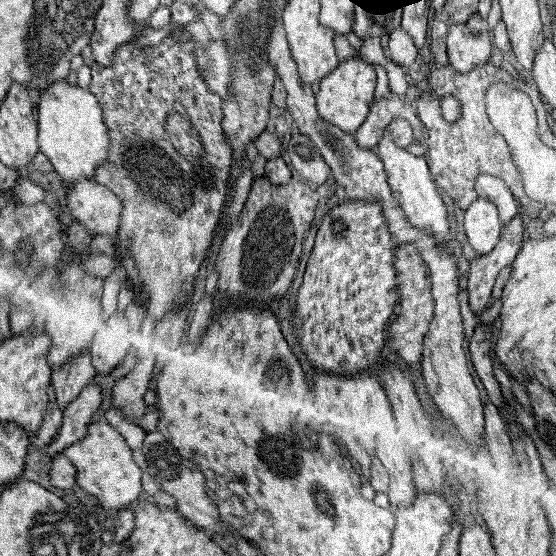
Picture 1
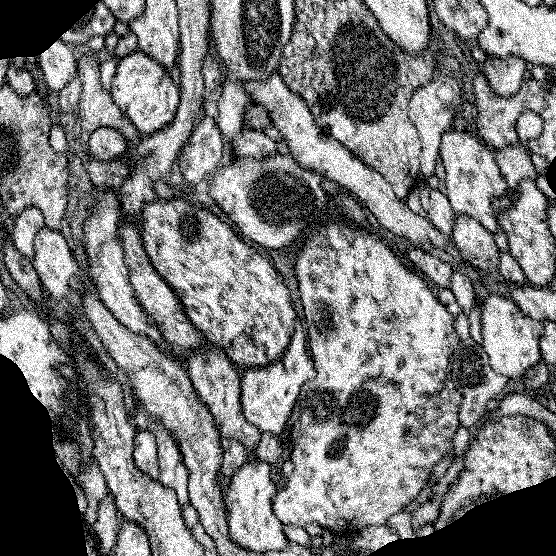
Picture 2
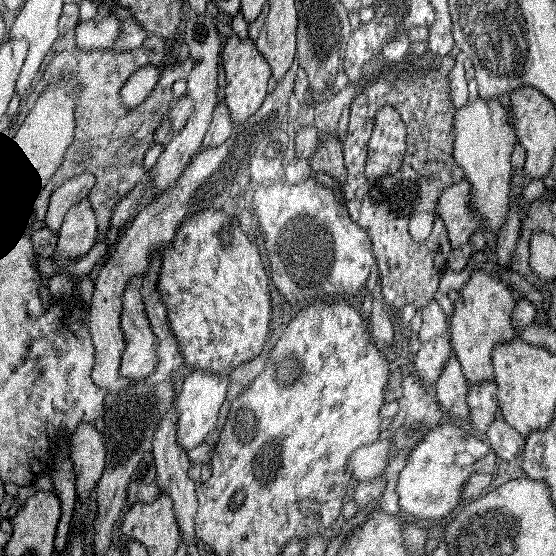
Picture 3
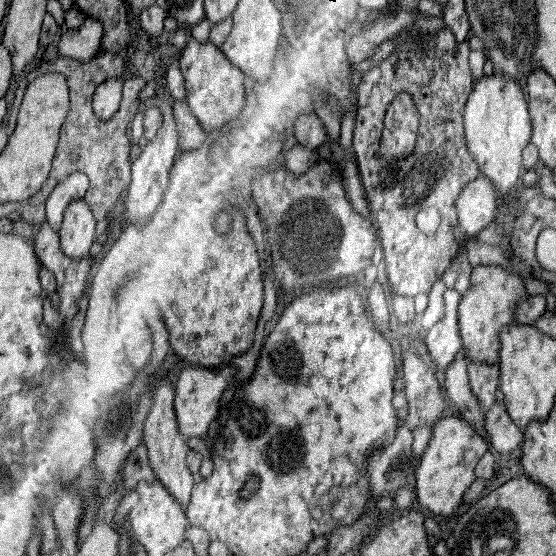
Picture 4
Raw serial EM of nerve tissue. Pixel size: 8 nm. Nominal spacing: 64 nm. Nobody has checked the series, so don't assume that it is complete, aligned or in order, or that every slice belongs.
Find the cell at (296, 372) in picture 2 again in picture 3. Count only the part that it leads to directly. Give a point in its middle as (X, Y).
(203, 396)

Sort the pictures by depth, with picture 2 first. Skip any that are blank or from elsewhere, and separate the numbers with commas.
2, 1, 4, 3

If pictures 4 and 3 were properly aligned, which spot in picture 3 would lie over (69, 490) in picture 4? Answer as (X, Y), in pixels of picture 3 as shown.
(85, 497)

